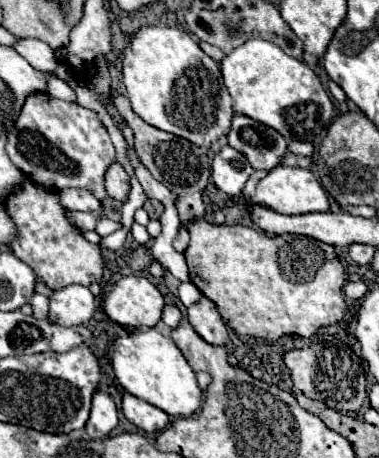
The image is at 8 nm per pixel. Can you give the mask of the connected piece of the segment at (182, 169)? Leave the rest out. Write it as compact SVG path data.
M118 95L114 97L114 107L118 109L120 117L128 121L128 125L134 129L136 133L136 153L140 157L140 161L144 163L144 167L152 173L152 177L156 181L160 181L162 185L166 185L168 189L172 189L178 195L178 213L180 213L180 221L182 225L192 223L194 219L202 219L204 217L204 201L202 201L202 193L204 187L210 179L210 161L208 155L202 153L200 147L196 147L194 143L176 137L172 133L166 133L162 129L156 129L152 125L148 125L146 121L142 121L130 107L130 101L126 95Z

